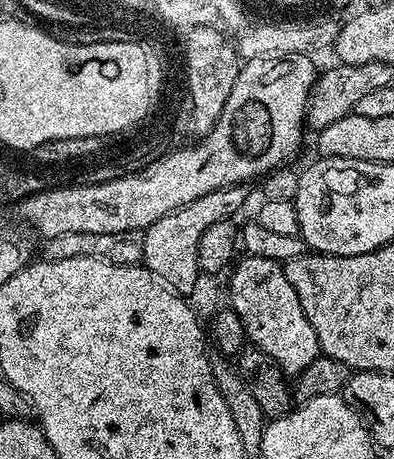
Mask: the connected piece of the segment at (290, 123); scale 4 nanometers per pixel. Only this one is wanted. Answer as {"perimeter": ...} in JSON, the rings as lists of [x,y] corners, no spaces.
{"perimeter":[[[289,53],[286,57],[253,57],[244,60],[239,66],[237,83],[225,99],[225,107],[217,123],[208,133],[198,138],[196,145],[187,143],[173,155],[166,155],[156,164],[124,177],[96,185],[59,185],[48,187],[24,198],[18,206],[19,213],[46,239],[70,233],[88,233],[89,235],[109,235],[110,233],[139,233],[157,223],[174,209],[183,209],[193,199],[209,195],[209,191],[224,189],[230,185],[243,185],[256,177],[262,178],[272,169],[280,168],[299,149],[303,141],[307,100],[311,88],[315,85],[317,68],[312,58],[305,53]]]}

